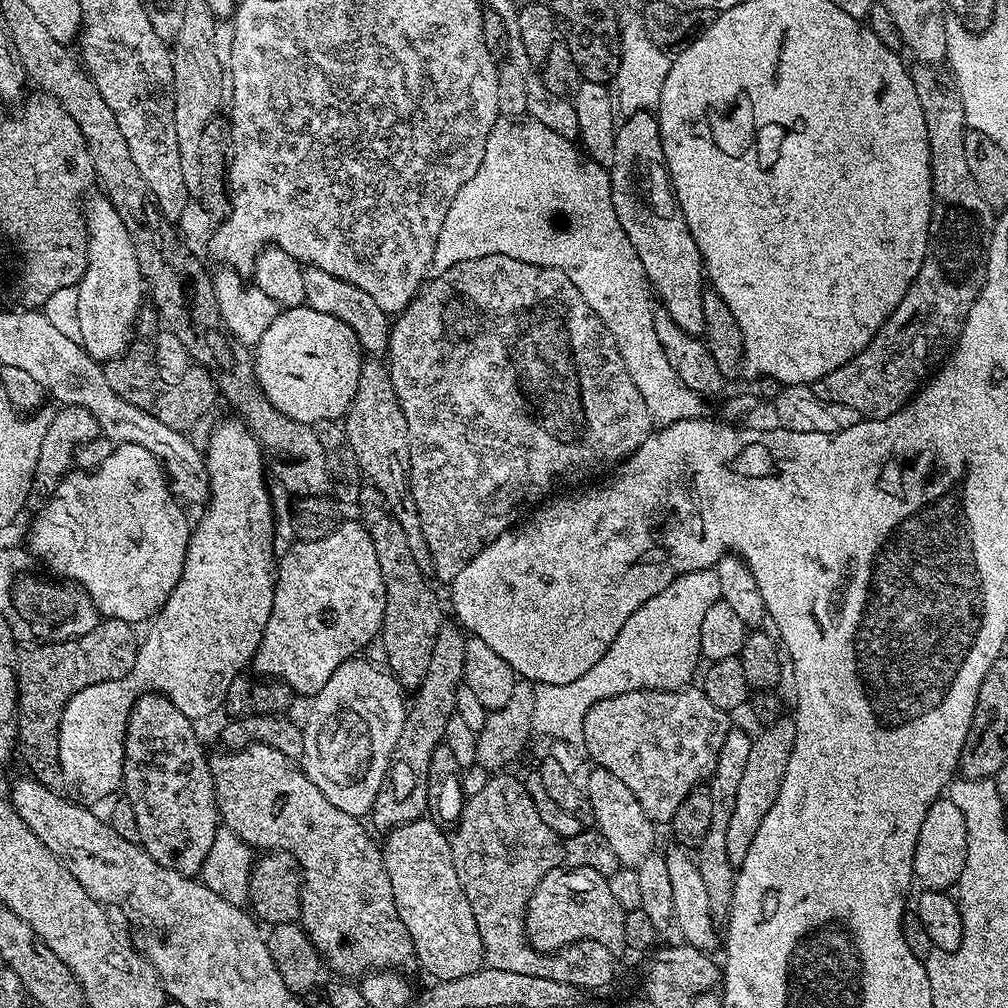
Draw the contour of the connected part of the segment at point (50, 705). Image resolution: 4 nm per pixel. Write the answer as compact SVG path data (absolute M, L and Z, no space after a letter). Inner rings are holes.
M101 619L90 634L53 644L34 644L19 653L16 662L16 721L20 735L18 748L24 751L31 779L55 789L61 783L58 758L58 730L62 710L78 690L98 682L124 680L132 672L138 654L137 629L124 620Z

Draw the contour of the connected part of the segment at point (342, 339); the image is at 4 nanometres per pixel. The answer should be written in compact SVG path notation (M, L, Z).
M301 306L277 311L274 322L266 326L266 334L262 334L260 343L255 345L254 359L256 384L273 406L298 422L315 426L319 420L340 420L348 413L354 390L358 388L362 349L346 322L334 318L334 314L322 314L322 310Z

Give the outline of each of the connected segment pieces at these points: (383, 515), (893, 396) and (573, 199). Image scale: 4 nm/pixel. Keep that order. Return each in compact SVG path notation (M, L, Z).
M371 486L361 487L358 511L374 542L386 590L384 625L378 637L379 643L384 643L384 652L388 655L386 667L405 689L415 690L419 688L422 678L426 678L430 654L434 654L434 642L438 638L438 630L446 622L446 616L440 609L435 590L428 585L429 577L414 560L410 542L406 542L406 534L402 534L402 526L398 526L393 518L381 492Z
M921 63L915 67L911 69L912 81L922 106L922 114L926 118L932 167L932 221L928 227L928 253L918 270L918 278L914 278L910 290L906 290L906 298L898 302L876 337L857 356L850 358L850 362L838 366L838 370L830 370L830 374L818 378L810 386L813 394L822 402L850 406L869 420L881 420L904 407L920 391L933 369L955 348L956 339L962 334L962 326L970 314L970 306L974 306L984 285L988 247L997 222L994 210L986 198L982 198L976 173L968 161L968 140L964 136L968 119L964 116L962 94L956 81L943 67Z
M508 118L501 119L498 126L494 130L490 130L490 138L486 138L486 154L482 154L482 166L478 166L478 174L474 174L474 178L470 178L470 182L466 182L466 186L462 186L462 190L458 190L454 202L450 202L450 210L446 210L446 222L442 222L442 234L438 234L438 246L434 246L431 275L437 276L458 262L466 262L470 258L482 258L486 254L506 254L510 258L518 258L527 264L562 270L568 275L570 282L574 282L574 286L580 291L582 298L586 298L590 310L594 310L596 317L616 339L616 345L622 354L622 362L626 362L626 370L630 370L630 378L634 378L634 384L638 386L638 392L642 394L642 398L646 402L646 410L650 410L653 425L663 426L703 417L705 401L694 390L687 388L682 382L682 378L678 378L674 366L670 366L670 361L666 359L666 350L662 350L662 342L658 342L658 330L654 330L654 300L650 295L650 285L634 246L630 246L630 238L626 238L626 230L622 230L622 226L618 222L618 214L612 205L612 181L609 173L601 165L593 164L585 159L581 149L572 143L573 141L569 137L550 130L540 120L528 118L523 122L513 122Z

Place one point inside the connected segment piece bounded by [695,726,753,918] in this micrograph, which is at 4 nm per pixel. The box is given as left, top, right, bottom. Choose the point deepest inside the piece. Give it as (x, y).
(714, 864)

